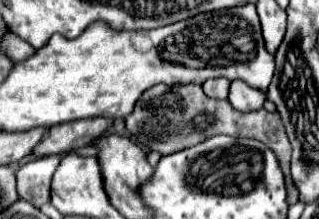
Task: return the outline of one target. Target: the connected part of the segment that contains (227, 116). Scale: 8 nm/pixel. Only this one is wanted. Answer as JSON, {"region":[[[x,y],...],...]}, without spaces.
{"region":[[[155,85],[151,91],[143,93],[143,99],[135,103],[135,109],[131,115],[125,117],[125,127],[131,135],[137,137],[145,147],[159,151],[161,155],[171,155],[175,151],[193,147],[203,143],[205,139],[213,135],[231,135],[231,137],[251,137],[257,141],[263,141],[279,159],[281,169],[285,173],[289,203],[295,203],[299,199],[299,189],[295,187],[289,171],[291,163],[291,143],[287,139],[285,127],[277,113],[267,113],[265,109],[253,111],[253,113],[241,113],[231,107],[227,99],[211,99],[203,93],[201,85],[179,85],[179,87],[167,87],[167,85]]]}

